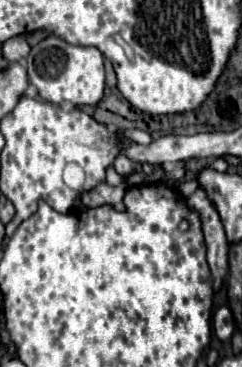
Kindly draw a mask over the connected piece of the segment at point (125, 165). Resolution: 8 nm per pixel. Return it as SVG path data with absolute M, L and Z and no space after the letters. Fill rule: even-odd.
M118 155L116 159L114 159L114 169L116 169L116 173L118 175L122 175L122 177L126 177L126 175L130 175L134 169L132 169L132 161L128 159L128 157L124 157L124 155Z

